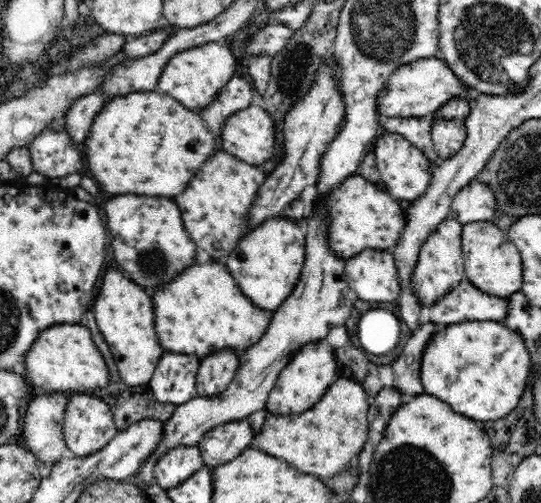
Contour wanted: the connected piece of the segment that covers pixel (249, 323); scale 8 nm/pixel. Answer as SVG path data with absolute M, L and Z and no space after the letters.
M223 264L187 268L171 284L159 286L153 304L155 330L165 352L198 355L200 359L221 348L233 348L237 353L251 348L261 340L270 323L265 310L253 306Z

